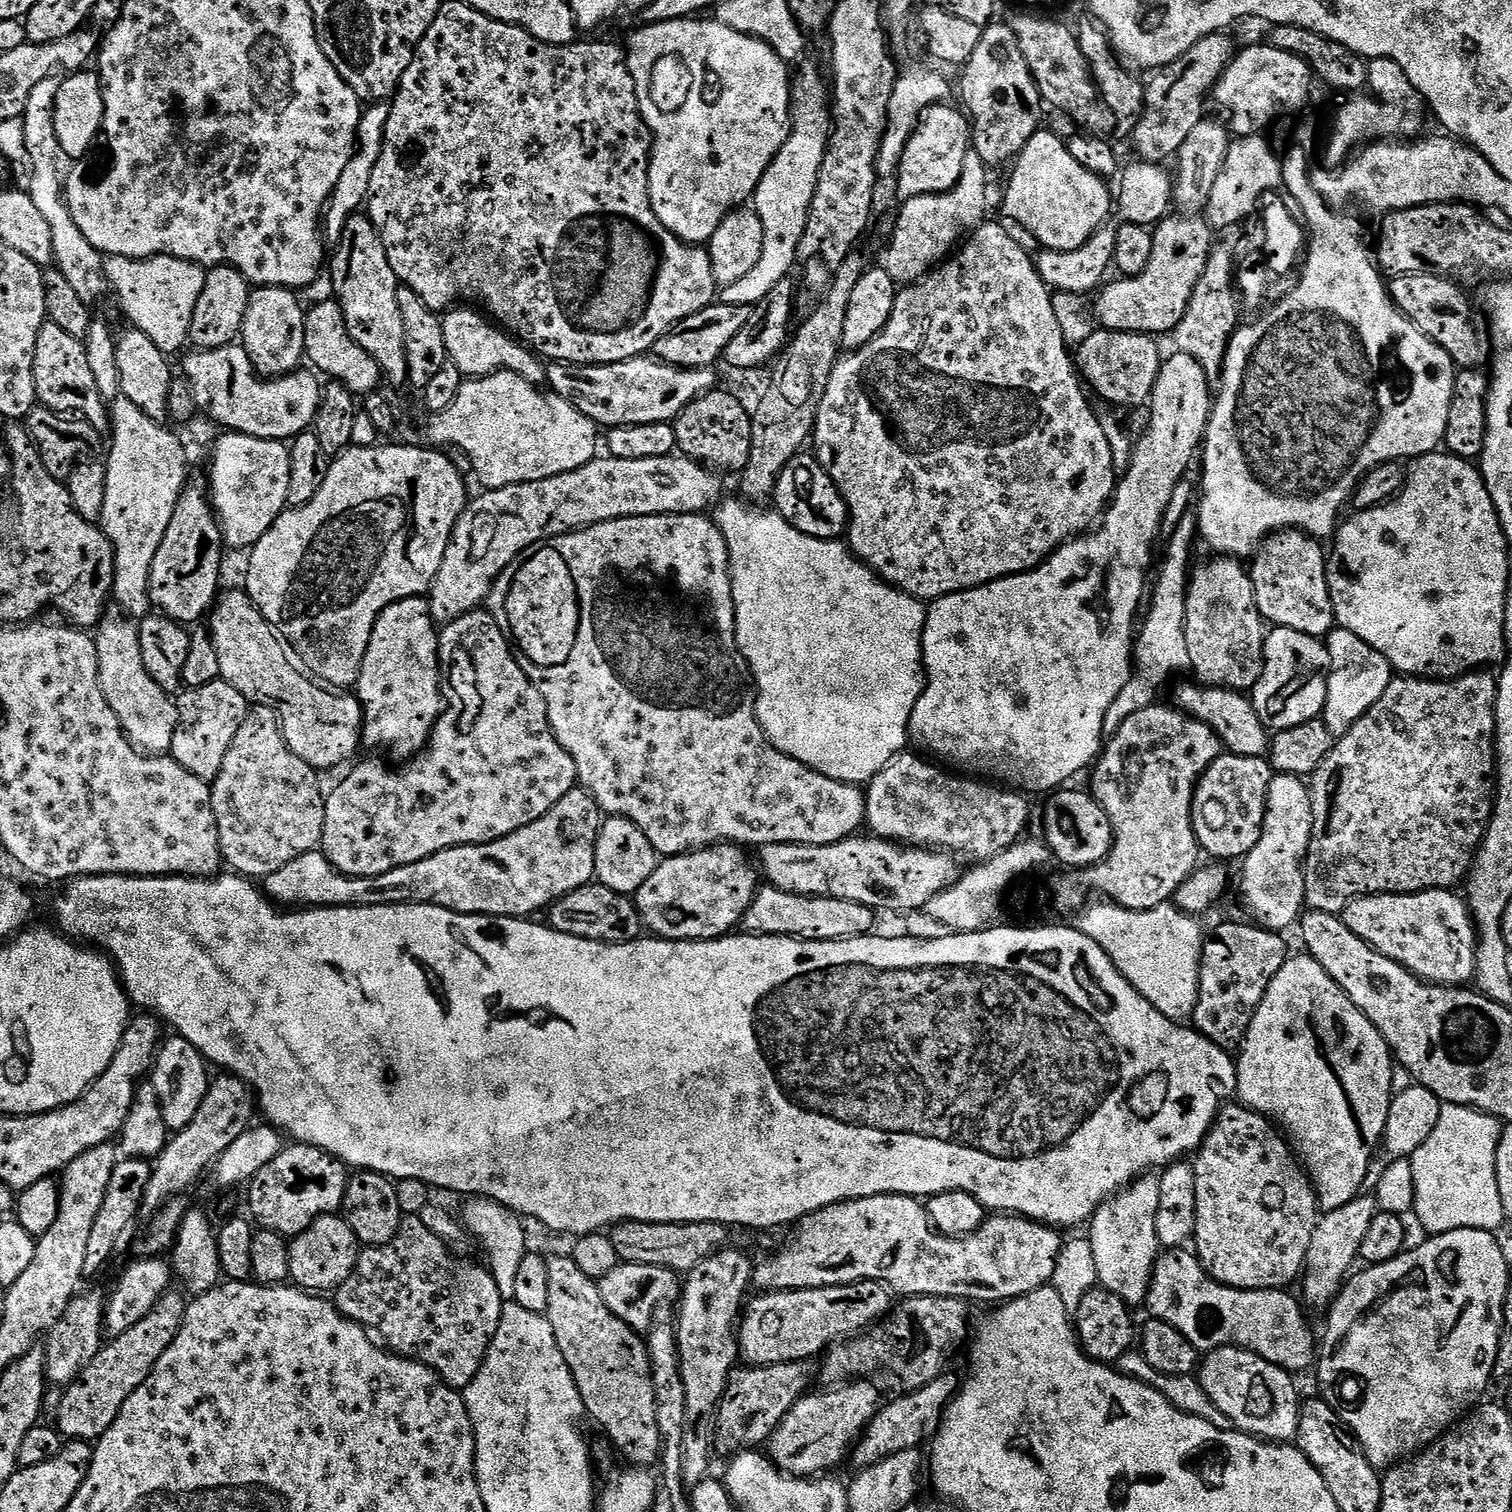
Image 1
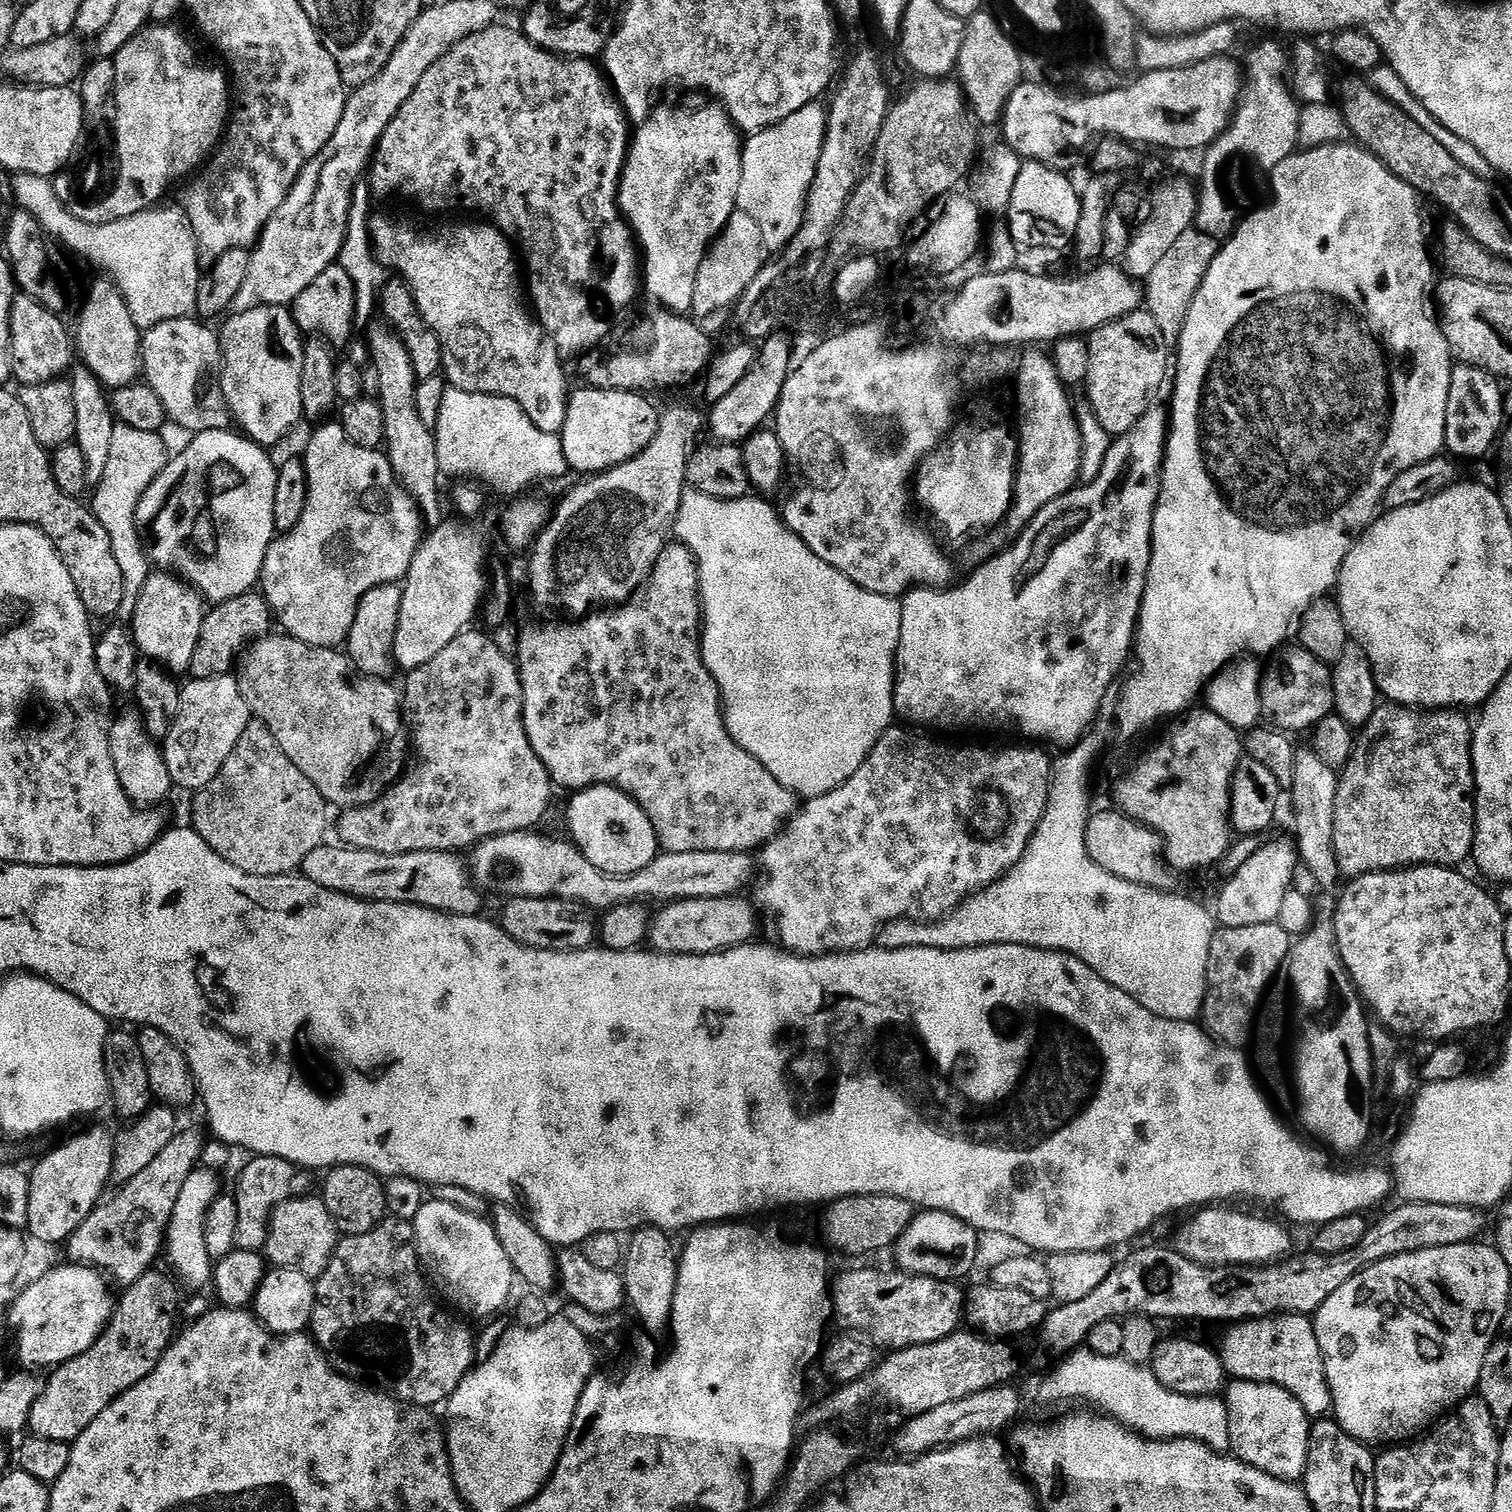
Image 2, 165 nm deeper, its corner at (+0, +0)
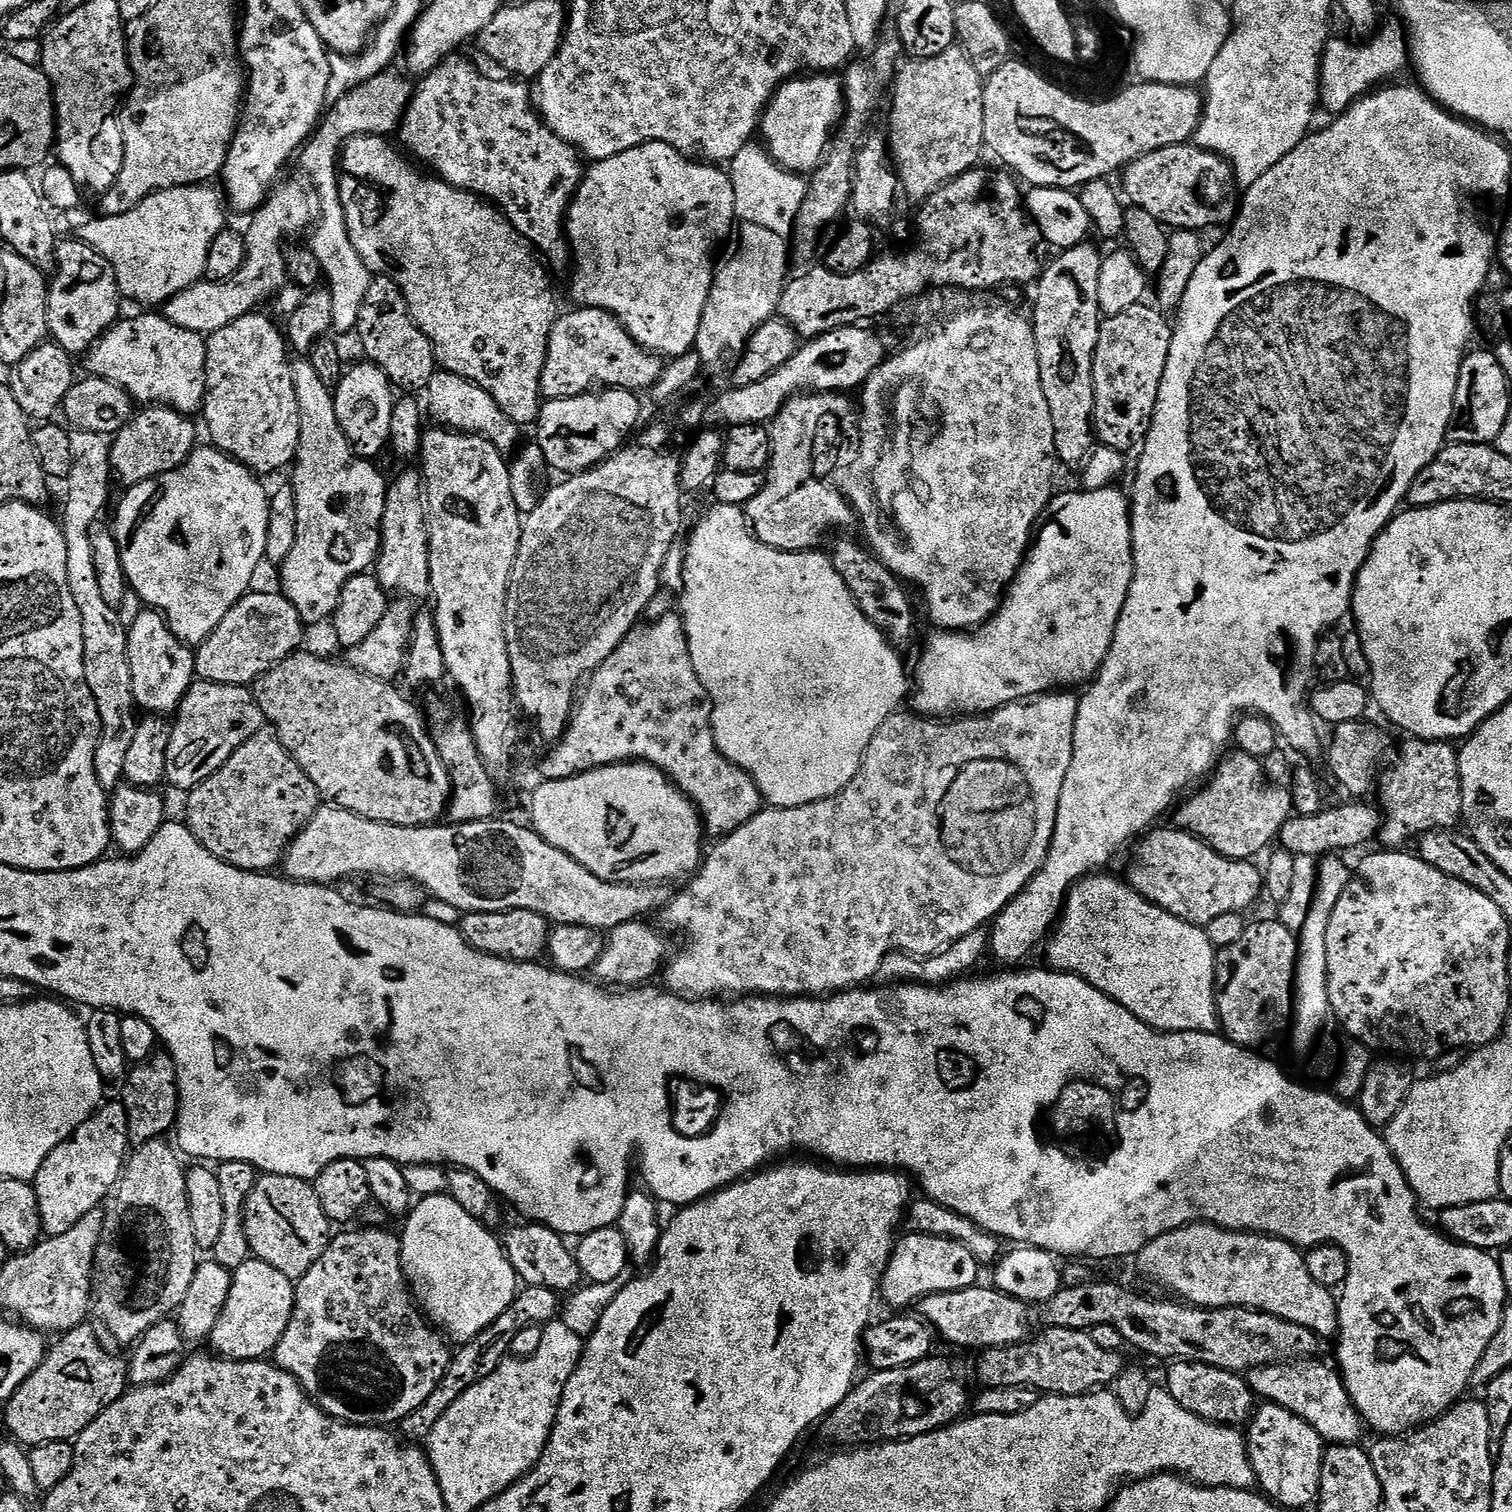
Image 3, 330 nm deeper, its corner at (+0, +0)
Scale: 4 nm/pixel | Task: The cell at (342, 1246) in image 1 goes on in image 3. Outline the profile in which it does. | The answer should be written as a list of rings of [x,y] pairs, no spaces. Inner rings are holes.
[[[264,1174],[257,1179],[247,1202],[244,1203],[244,1233],[248,1239],[248,1251],[255,1259],[269,1263],[286,1278],[299,1282],[310,1270],[310,1266],[314,1266],[314,1262],[318,1262],[318,1258],[326,1254],[329,1244],[332,1243],[334,1225],[328,1219],[326,1210],[322,1210],[322,1202],[318,1202],[316,1189],[309,1181]]]

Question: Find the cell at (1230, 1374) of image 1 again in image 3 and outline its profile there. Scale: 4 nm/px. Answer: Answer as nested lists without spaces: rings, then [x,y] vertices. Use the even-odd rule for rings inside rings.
[[[1261,1403],[1253,1411],[1246,1428],[1248,1457],[1254,1466],[1257,1483],[1263,1495],[1280,1505],[1281,1509],[1308,1508],[1320,1498],[1322,1462],[1326,1451],[1325,1441],[1302,1418],[1277,1404]]]

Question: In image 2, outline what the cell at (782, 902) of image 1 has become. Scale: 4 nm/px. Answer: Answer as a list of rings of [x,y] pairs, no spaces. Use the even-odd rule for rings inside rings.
[[[743,895],[722,898],[690,898],[667,903],[650,922],[650,944],[657,952],[701,956],[724,952],[749,943],[752,936],[752,904]]]

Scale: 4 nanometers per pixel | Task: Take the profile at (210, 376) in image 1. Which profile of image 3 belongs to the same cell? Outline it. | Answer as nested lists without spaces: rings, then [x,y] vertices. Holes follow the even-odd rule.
[[[162,314],[156,316],[140,316],[137,320],[121,319],[119,322],[112,325],[95,344],[92,345],[90,351],[87,353],[88,372],[93,376],[101,377],[110,382],[114,382],[118,386],[122,386],[131,394],[133,401],[140,402],[140,400],[148,400],[144,402],[151,402],[156,406],[167,406],[176,412],[183,412],[185,414],[199,413],[204,407],[204,395],[208,393],[208,383],[206,382],[206,340],[205,337],[200,336],[196,332],[190,330],[182,330],[182,326],[174,326],[174,322],[170,322]]]

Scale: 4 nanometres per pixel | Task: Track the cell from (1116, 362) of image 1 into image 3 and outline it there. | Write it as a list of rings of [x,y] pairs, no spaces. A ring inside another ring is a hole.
[[[1141,302],[1130,306],[1130,310],[1122,310],[1122,314],[1107,317],[1100,325],[1098,346],[1094,350],[1094,436],[1101,445],[1116,448],[1123,454],[1128,452],[1127,448],[1135,444],[1137,447],[1148,435],[1158,402],[1158,390],[1162,386],[1162,374],[1166,370],[1166,358],[1170,354],[1173,325],[1163,311],[1146,305]]]

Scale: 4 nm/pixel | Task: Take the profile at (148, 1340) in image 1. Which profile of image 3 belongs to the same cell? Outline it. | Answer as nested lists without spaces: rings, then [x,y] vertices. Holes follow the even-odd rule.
[[[83,1323],[63,1333],[40,1369],[7,1401],[8,1428],[16,1435],[15,1443],[33,1449],[46,1442],[75,1441],[104,1408],[124,1395],[130,1384],[129,1365],[103,1352],[95,1338],[88,1336],[88,1327]]]

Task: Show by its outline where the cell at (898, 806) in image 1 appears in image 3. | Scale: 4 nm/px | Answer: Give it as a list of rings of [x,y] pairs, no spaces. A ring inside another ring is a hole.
[[[1072,690],[1043,692],[1041,696],[1030,696],[1026,700],[1007,704],[987,714],[977,714],[963,718],[929,718],[911,710],[897,710],[890,718],[886,718],[886,722],[882,722],[882,726],[878,726],[874,738],[870,738],[870,746],[866,746],[866,754],[862,758],[858,774],[854,774],[852,781],[838,794],[834,794],[825,800],[810,802],[806,806],[798,806],[797,808],[761,807],[759,814],[754,818],[750,818],[750,822],[738,826],[738,830],[734,830],[730,835],[717,839],[713,843],[716,845],[709,852],[707,849],[698,871],[687,881],[689,884],[681,892],[679,889],[673,895],[670,903],[662,909],[662,916],[664,916],[665,922],[670,927],[684,932],[685,938],[688,939],[684,944],[684,949],[677,956],[675,953],[667,961],[666,967],[663,969],[662,977],[664,976],[665,980],[663,983],[666,985],[667,991],[675,992],[677,996],[685,998],[720,998],[725,995],[723,992],[732,992],[728,994],[736,998],[743,997],[745,994],[763,994],[781,998],[795,998],[797,996],[820,998],[825,994],[835,994],[857,986],[867,985],[873,979],[878,966],[882,966],[882,958],[886,958],[886,954],[907,952],[910,956],[932,956],[935,952],[941,952],[944,948],[949,948],[951,944],[958,942],[966,934],[981,931],[985,925],[995,920],[1000,915],[1001,910],[1035,878],[1037,872],[1040,871],[1041,866],[1044,864],[1044,859],[1048,857],[1048,851],[1052,849],[1054,826],[1058,818],[1058,797],[1062,795],[1062,782],[1066,782],[1066,770],[1070,770],[1072,751],[1074,750],[1074,722],[1078,718],[1078,706],[1080,705],[1077,693],[1074,693],[1075,691]]]

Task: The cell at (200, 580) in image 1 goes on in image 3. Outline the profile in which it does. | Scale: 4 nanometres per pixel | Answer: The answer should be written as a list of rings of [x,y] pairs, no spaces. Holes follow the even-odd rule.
[[[143,610],[138,614],[137,622],[128,628],[128,661],[130,662],[132,693],[136,699],[135,707],[145,708],[143,711],[148,714],[175,713],[180,707],[182,698],[197,679],[196,652],[172,633],[172,627],[168,625],[167,620],[155,610]]]

